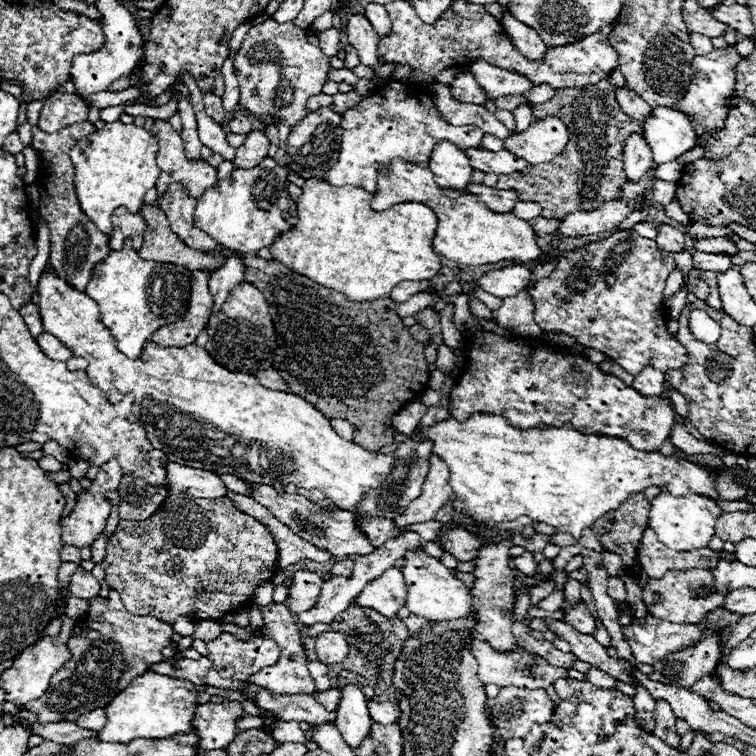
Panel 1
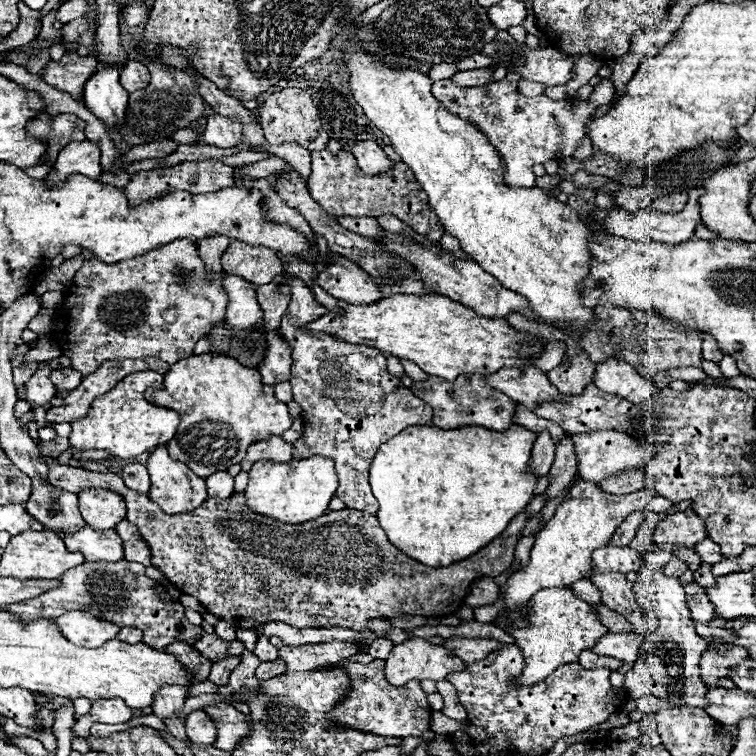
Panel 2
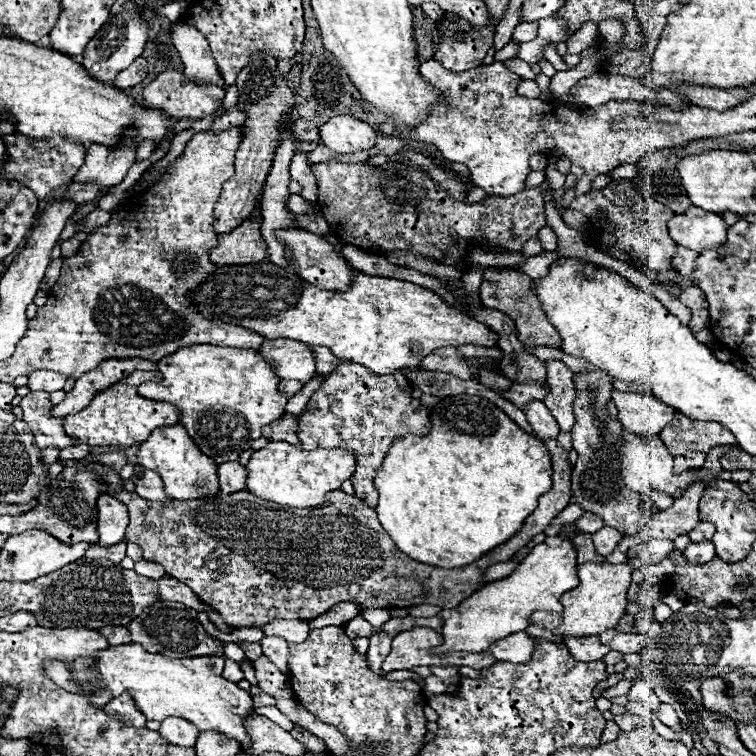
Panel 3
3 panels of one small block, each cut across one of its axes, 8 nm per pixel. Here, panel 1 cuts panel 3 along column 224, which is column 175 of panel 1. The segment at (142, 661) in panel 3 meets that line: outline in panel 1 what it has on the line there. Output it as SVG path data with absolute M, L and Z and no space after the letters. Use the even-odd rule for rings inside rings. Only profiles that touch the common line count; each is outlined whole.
M146 672L130 684L130 688L122 690L104 710L106 710L106 724L98 732L98 740L104 742L120 742L128 744L136 738L146 740L162 740L174 734L184 734L192 730L192 718L198 706L196 700L196 686L184 680L176 680L170 676Z

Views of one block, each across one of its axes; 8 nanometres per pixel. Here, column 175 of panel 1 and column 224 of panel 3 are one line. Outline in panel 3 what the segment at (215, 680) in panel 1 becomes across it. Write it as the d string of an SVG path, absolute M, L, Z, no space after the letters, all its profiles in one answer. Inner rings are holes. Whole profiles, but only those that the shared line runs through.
M226 660L224 678L230 680L230 682L240 682L240 680L244 680L244 672L240 670L240 666L234 660Z

